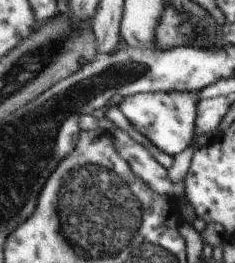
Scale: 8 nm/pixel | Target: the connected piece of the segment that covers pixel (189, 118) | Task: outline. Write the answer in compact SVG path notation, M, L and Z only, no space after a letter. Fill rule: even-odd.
M152 92L130 96L118 108L137 132L160 151L173 157L184 152L194 140L199 103L200 98L190 92Z

